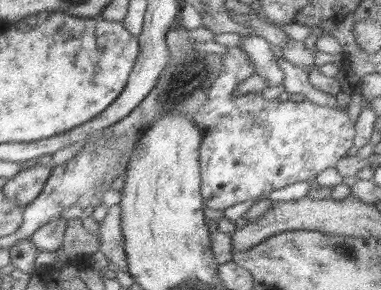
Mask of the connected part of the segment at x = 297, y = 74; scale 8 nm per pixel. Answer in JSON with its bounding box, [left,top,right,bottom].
[279,56,336,107]

